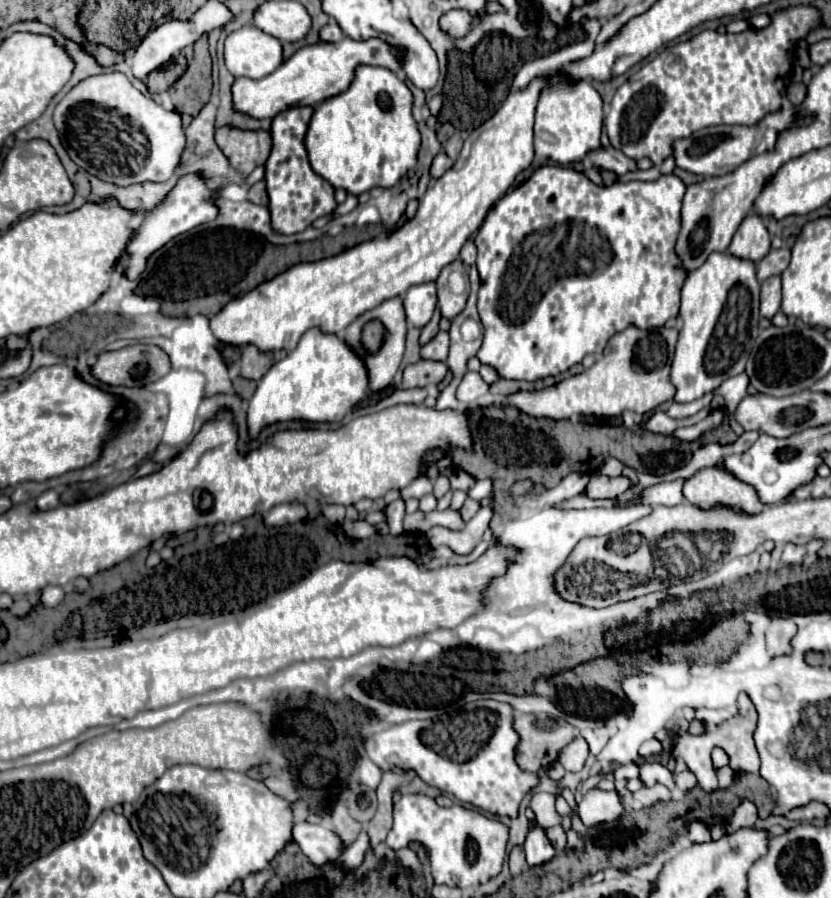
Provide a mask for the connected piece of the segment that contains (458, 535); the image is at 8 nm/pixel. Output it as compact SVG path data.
M490 505L480 507L480 511L464 525L460 531L446 531L444 527L432 527L426 537L430 545L448 545L458 555L470 555L476 545L482 541L484 531L488 529L488 523L494 515L494 509Z

